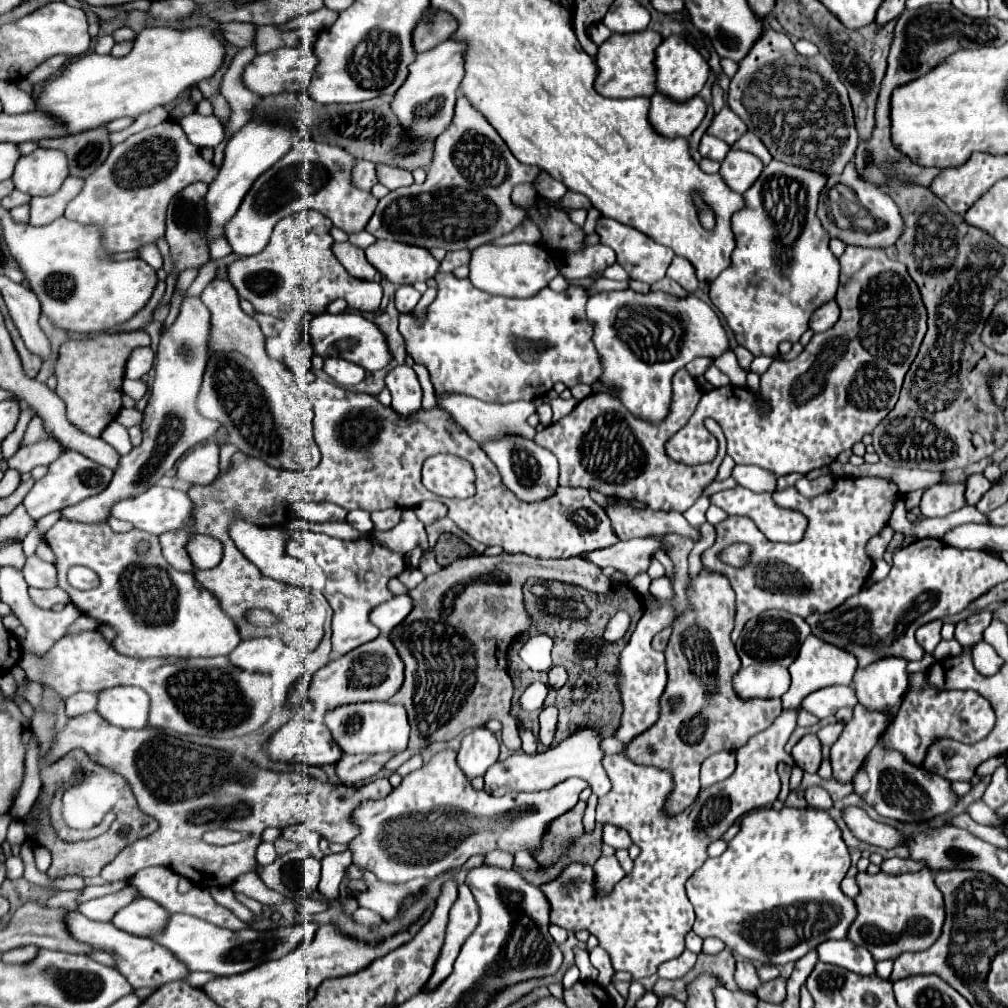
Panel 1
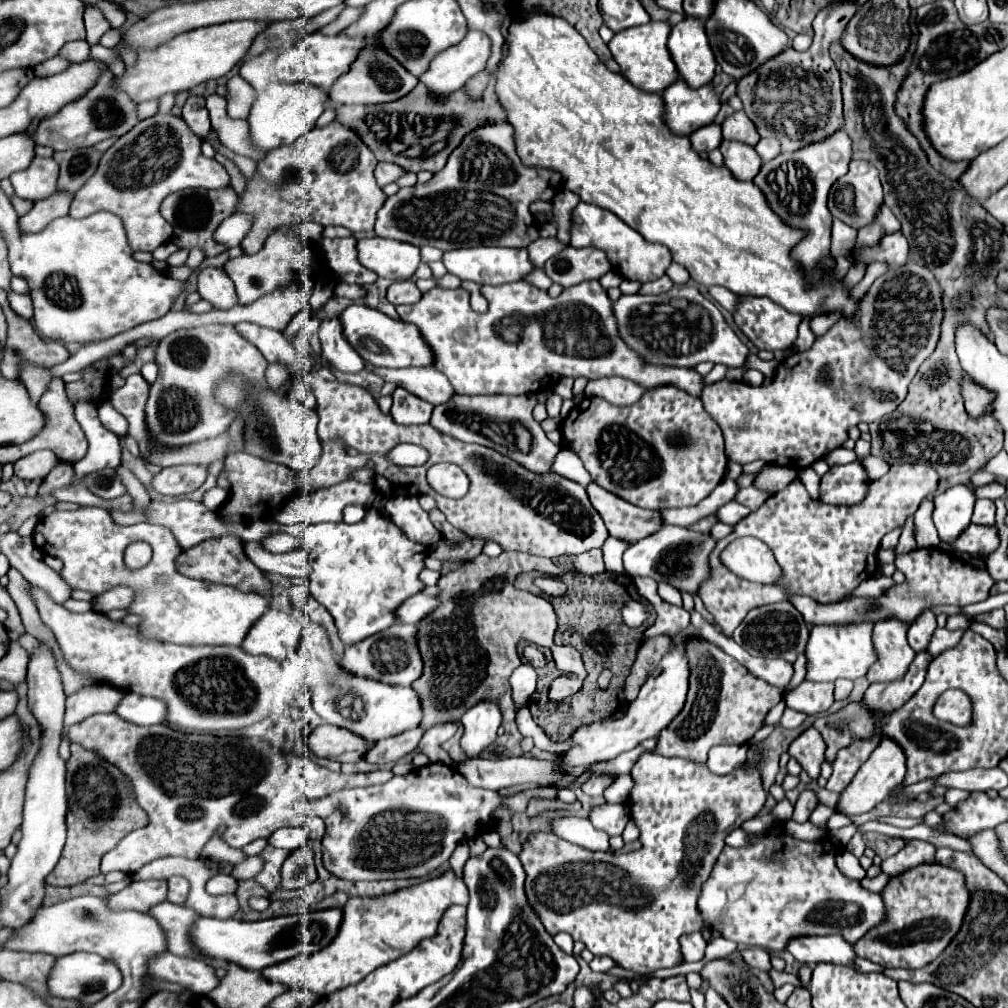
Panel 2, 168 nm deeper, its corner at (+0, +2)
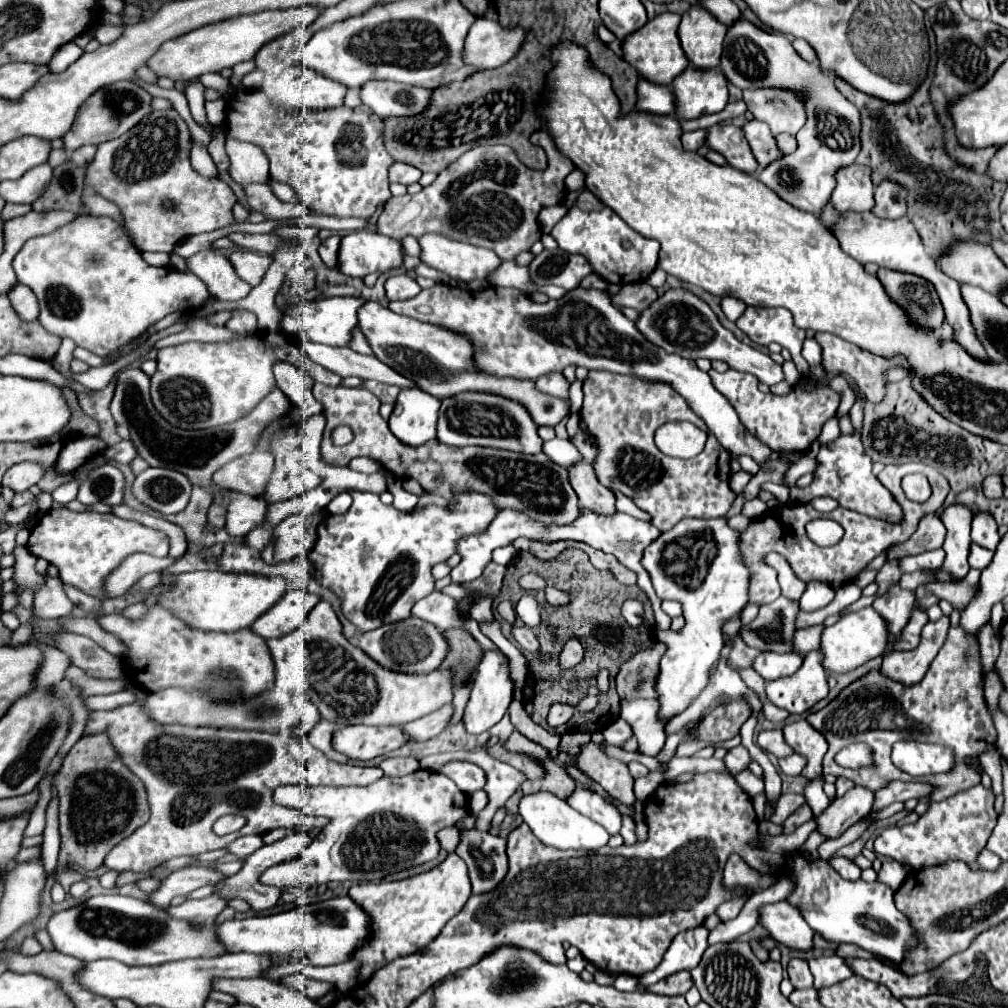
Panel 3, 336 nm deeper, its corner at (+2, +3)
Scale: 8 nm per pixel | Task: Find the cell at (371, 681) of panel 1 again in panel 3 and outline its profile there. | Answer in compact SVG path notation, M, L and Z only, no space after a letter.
M409 617L407 621L397 621L393 625L383 625L381 629L369 633L357 633L351 637L351 643L369 653L369 657L379 665L405 673L429 673L437 669L449 653L449 643L445 641L443 631L417 617Z

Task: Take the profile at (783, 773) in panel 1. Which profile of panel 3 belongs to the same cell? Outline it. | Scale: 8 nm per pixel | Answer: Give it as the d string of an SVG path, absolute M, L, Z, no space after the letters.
M781 727L761 731L757 743L759 743L759 747L761 747L762 750L772 754L775 754L776 750L780 750L781 754L781 749L786 749L786 752L788 753L789 749L791 749L789 745L785 743L785 739L783 739L783 731L781 731Z

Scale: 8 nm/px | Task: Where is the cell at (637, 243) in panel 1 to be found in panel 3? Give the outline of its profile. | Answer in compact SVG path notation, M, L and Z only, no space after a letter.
M583 191L569 213L553 227L553 239L567 253L581 253L589 265L593 265L593 273L597 273L607 283L627 285L645 281L657 267L659 259L659 243L653 239L645 239L637 231L633 231L613 209L601 203L591 191Z

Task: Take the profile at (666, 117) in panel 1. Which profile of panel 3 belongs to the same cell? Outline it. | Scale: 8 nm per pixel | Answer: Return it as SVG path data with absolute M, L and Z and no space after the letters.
M687 67L673 83L677 117L695 119L707 113L719 113L729 99L727 77L721 69Z

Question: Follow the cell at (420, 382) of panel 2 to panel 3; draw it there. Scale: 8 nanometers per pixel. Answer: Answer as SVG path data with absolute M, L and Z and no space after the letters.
M305 343L303 347L315 363L327 367L329 371L333 371L341 377L353 377L355 375L361 379L375 379L381 383L399 385L403 389L413 387L413 383L409 379L405 379L403 375L393 371L389 365L381 363L377 357L359 355L359 353L351 351L349 347L333 349L329 345L321 345L321 343Z

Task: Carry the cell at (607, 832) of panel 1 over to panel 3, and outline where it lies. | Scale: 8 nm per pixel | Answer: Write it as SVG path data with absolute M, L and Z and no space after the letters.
M575 787L575 791L567 797L567 803L579 811L581 815L593 819L595 823L599 823L601 827L607 829L609 835L617 835L621 829L621 815L617 809L613 809L603 797L599 797L597 793L589 791L589 789L581 789Z

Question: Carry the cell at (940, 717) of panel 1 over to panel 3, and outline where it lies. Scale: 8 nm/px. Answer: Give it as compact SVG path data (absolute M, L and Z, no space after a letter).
M857 785L843 797L833 799L829 807L819 817L815 817L817 831L825 839L837 839L863 815L867 815L871 811L871 805L873 805L873 791Z

